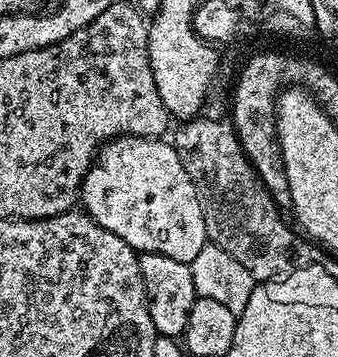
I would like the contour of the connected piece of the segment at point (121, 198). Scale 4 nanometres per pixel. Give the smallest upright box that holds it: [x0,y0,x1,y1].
[80,136,209,264]

